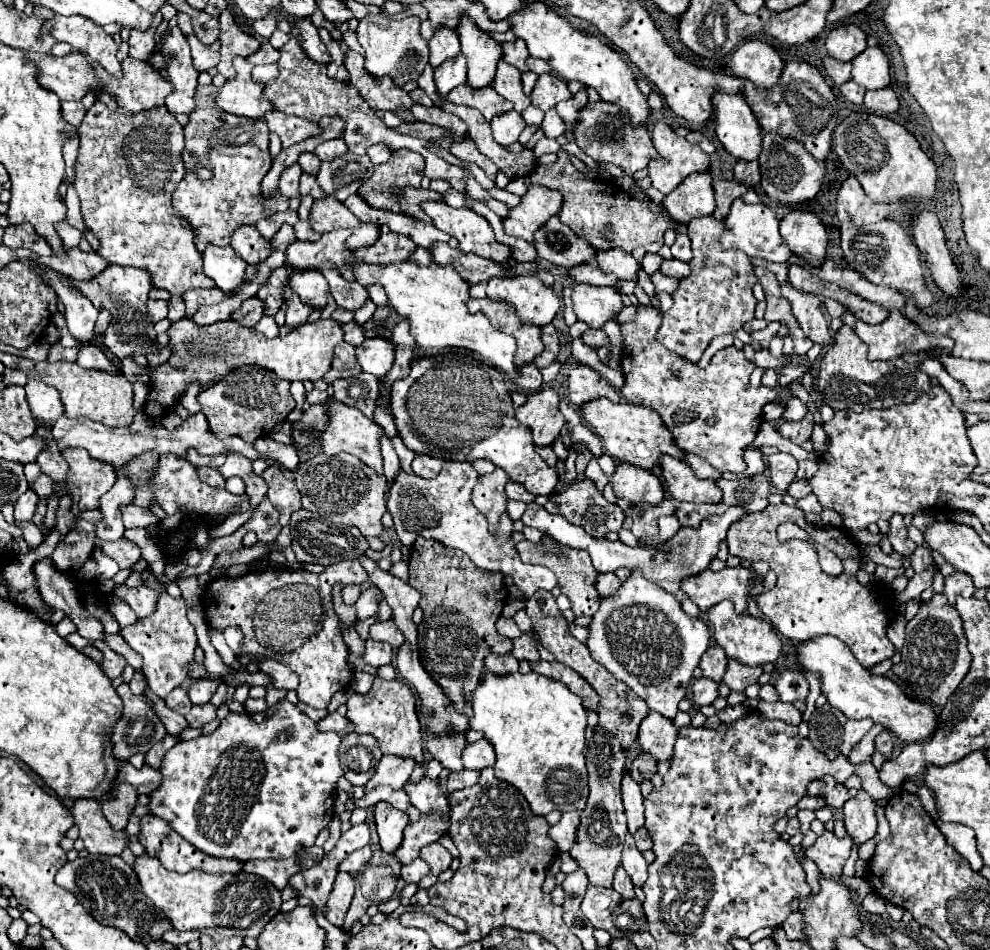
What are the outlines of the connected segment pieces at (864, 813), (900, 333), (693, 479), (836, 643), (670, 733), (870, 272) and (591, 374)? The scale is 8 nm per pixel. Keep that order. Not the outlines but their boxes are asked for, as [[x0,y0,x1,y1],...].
[[844,789,876,845],[856,311,954,359],[662,457,722,503],[796,635,938,743],[638,713,678,761],[840,219,934,309],[568,365,622,407]]

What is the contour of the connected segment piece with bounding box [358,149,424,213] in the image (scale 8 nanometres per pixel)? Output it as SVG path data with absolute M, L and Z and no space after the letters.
M398 149L392 157L374 167L372 177L360 187L360 197L372 205L382 209L392 209L400 213L400 203L396 195L390 193L394 187L420 187L424 177L424 157L410 149Z

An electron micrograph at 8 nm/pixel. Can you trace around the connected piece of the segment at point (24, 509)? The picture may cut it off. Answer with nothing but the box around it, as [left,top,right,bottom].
[14,489,38,521]

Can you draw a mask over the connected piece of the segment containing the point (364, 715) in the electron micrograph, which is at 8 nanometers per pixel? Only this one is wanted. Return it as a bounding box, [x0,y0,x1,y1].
[346,677,422,763]

